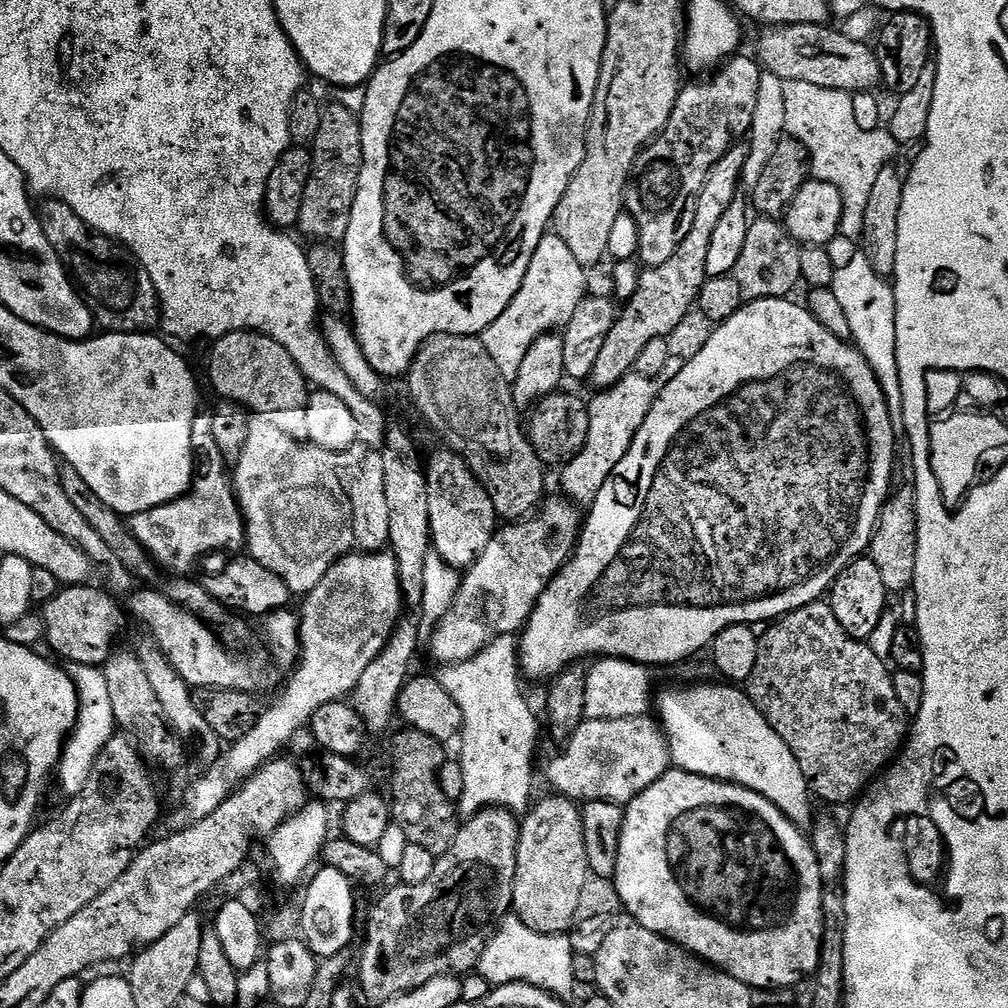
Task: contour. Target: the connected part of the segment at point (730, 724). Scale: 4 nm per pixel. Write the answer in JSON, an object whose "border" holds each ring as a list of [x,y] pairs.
{"border":[[[704,682],[699,686],[684,686],[688,688],[682,689],[681,692],[664,692],[661,696],[659,693],[658,720],[668,738],[673,765],[682,772],[693,772],[711,780],[726,780],[730,784],[741,784],[743,788],[754,790],[770,802],[774,802],[774,806],[778,806],[794,823],[801,826],[811,825],[814,819],[814,796],[790,746],[786,746],[786,742],[782,742],[782,738],[772,729],[770,722],[766,722],[766,718],[749,698],[747,691],[740,689],[739,692],[736,689],[739,687],[728,682],[708,683],[712,682]]]}

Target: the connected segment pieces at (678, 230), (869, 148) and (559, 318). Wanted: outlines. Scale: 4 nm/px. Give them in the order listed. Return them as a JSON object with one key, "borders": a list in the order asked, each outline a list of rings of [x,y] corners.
{"borders":[[[[737,54],[727,61],[719,70],[713,71],[711,75],[701,84],[685,83],[680,89],[680,97],[676,100],[674,110],[670,114],[670,122],[666,122],[666,126],[660,131],[659,136],[641,152],[636,160],[636,167],[633,171],[631,181],[626,193],[626,212],[636,219],[636,240],[640,243],[640,256],[638,260],[644,268],[657,268],[662,266],[662,262],[667,262],[674,255],[674,250],[678,250],[678,246],[682,246],[682,238],[686,238],[686,234],[690,234],[690,226],[694,226],[694,214],[698,206],[697,194],[702,190],[702,186],[706,186],[706,178],[710,174],[710,170],[718,162],[718,158],[722,158],[722,154],[726,154],[726,150],[730,150],[733,144],[743,141],[748,133],[752,131],[752,123],[754,122],[754,109],[758,103],[758,82],[762,71],[761,65],[755,59],[752,60],[745,54]]],[[[810,82],[786,83],[786,133],[793,136],[812,155],[811,175],[822,182],[830,182],[830,186],[838,186],[844,202],[844,214],[840,223],[839,235],[859,241],[864,234],[866,222],[866,205],[870,193],[874,190],[874,182],[885,175],[888,163],[896,156],[898,143],[888,130],[867,132],[858,126],[854,118],[854,102],[847,92],[826,90],[822,86],[810,86]]],[[[546,234],[538,242],[538,250],[534,250],[534,258],[530,258],[530,266],[526,270],[526,278],[522,278],[522,286],[518,294],[498,314],[498,318],[487,330],[482,333],[482,339],[490,358],[498,366],[498,370],[509,382],[515,380],[518,374],[518,366],[522,366],[522,360],[526,358],[526,352],[538,338],[542,338],[548,332],[562,330],[574,318],[574,310],[584,297],[589,295],[589,273],[574,258],[570,246],[562,242],[554,234]]]]}

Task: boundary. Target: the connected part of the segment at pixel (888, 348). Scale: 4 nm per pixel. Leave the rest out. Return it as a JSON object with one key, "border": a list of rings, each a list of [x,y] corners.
{"border":[[[860,254],[846,266],[836,269],[832,279],[832,293],[838,298],[846,319],[850,322],[851,343],[860,349],[870,362],[870,368],[882,386],[882,392],[890,410],[890,422],[894,422],[893,434],[903,437],[904,407],[902,406],[902,378],[898,374],[898,326],[896,325],[896,290],[885,277],[874,270],[870,258]]]}

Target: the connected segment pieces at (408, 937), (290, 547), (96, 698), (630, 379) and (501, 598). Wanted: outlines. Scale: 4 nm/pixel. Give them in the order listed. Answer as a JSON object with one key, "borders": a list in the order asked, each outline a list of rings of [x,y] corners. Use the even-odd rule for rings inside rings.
{"borders":[[[[483,808],[481,812],[476,816],[469,816],[467,819],[461,823],[460,833],[458,833],[454,844],[450,846],[450,850],[446,851],[446,854],[442,854],[436,861],[434,866],[434,874],[430,874],[430,878],[426,878],[426,882],[418,882],[417,884],[402,884],[397,883],[396,888],[392,888],[380,901],[377,902],[376,906],[372,910],[372,925],[368,928],[368,942],[364,946],[364,954],[358,958],[358,968],[360,964],[360,988],[359,991],[362,993],[364,991],[364,996],[366,999],[372,1003],[372,1006],[379,1006],[382,1002],[386,1002],[390,998],[394,998],[398,994],[406,994],[410,990],[414,990],[418,986],[426,986],[426,982],[430,982],[430,978],[438,978],[439,976],[455,976],[459,977],[461,974],[468,974],[473,971],[479,965],[482,954],[484,953],[484,947],[487,946],[488,941],[491,940],[492,935],[495,934],[496,929],[500,927],[504,917],[512,912],[512,895],[514,894],[514,878],[516,877],[516,867],[518,866],[518,842],[520,841],[520,825],[521,821],[518,819],[517,813],[511,812],[508,808]]],[[[253,415],[249,421],[249,426],[250,434],[246,436],[243,450],[238,453],[237,460],[240,461],[234,464],[234,486],[240,510],[246,521],[246,552],[258,562],[262,562],[262,566],[266,566],[266,570],[274,570],[290,586],[293,597],[303,598],[312,592],[314,586],[318,586],[318,582],[322,582],[322,578],[326,578],[330,566],[334,566],[340,557],[357,550],[379,552],[388,544],[390,510],[386,510],[384,458],[377,449],[357,446],[348,448],[345,452],[335,452],[334,450],[319,448],[314,443],[296,440],[290,434],[286,434],[286,430],[278,430],[278,426],[274,426],[274,422],[270,422],[265,416]]],[[[81,664],[71,665],[68,670],[69,676],[75,683],[76,692],[79,694],[79,718],[72,729],[69,740],[64,745],[60,753],[60,761],[56,767],[56,776],[65,797],[77,796],[84,789],[86,782],[89,781],[90,773],[93,770],[94,762],[100,753],[98,740],[105,740],[115,735],[117,722],[113,718],[113,706],[110,704],[109,690],[107,689],[106,678],[100,668],[90,668]]],[[[635,374],[623,376],[613,388],[596,394],[588,404],[590,414],[590,434],[586,438],[586,446],[576,457],[563,465],[564,492],[569,501],[580,506],[591,506],[596,500],[598,490],[612,476],[612,472],[626,458],[642,422],[646,422],[646,414],[650,414],[650,406],[658,398],[661,385],[656,380],[642,378]]],[[[549,499],[538,514],[497,527],[486,550],[463,573],[452,609],[433,631],[432,652],[441,665],[474,658],[497,636],[519,633],[532,617],[538,598],[568,563],[582,531],[581,509],[567,499],[559,499]]]]}

